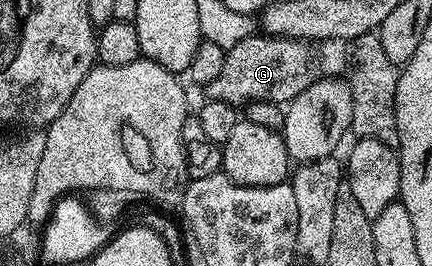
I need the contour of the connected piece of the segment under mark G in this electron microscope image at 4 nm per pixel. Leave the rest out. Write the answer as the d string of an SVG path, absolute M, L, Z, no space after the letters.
M255 35L248 39L240 39L236 47L226 50L226 62L220 70L220 76L212 79L208 93L215 101L223 101L235 107L245 106L247 102L266 100L277 103L288 103L304 91L304 87L312 87L312 83L320 76L318 57L307 42L289 35Z

